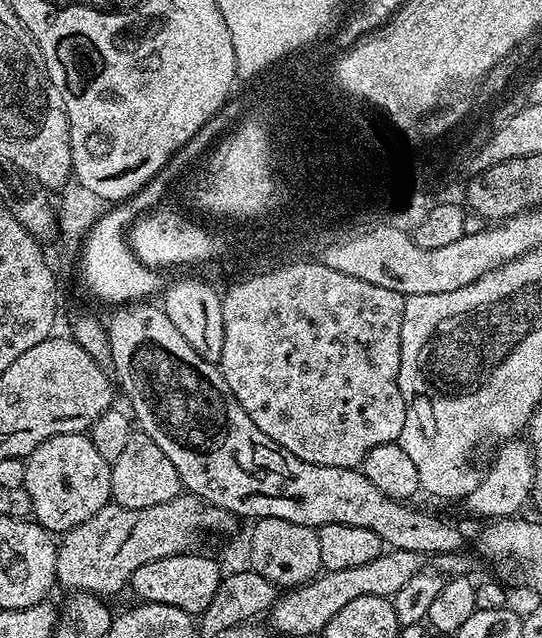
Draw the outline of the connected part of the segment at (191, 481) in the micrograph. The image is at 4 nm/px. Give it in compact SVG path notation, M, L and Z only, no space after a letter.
M135 301L124 306L117 306L111 313L113 315L106 319L106 326L108 329L108 340L110 341L110 353L114 361L115 382L118 384L119 390L121 387L124 390L125 397L132 402L130 411L138 424L139 430L144 431L146 437L150 437L150 441L154 441L154 445L158 445L158 449L162 449L162 453L166 453L166 457L170 457L170 462L174 464L174 469L178 469L178 477L183 490L187 494L197 495L211 507L221 507L234 516L243 517L245 515L249 521L278 517L282 521L294 521L294 525L306 525L307 527L317 529L326 525L334 525L335 523L370 529L370 533L378 533L380 540L391 550L418 553L422 557L428 557L428 555L429 557L450 555L461 550L460 546L464 543L464 535L454 524L447 523L446 520L439 519L438 516L431 515L428 511L419 511L416 507L408 507L412 505L409 505L407 502L386 497L386 493L382 493L382 489L375 487L364 476L363 470L354 467L323 467L322 465L307 463L298 457L294 457L294 453L282 449L282 445L270 441L270 437L266 437L266 433L262 433L262 429L258 429L258 425L254 425L254 421L250 421L246 409L242 409L242 405L238 405L234 393L230 393L230 385L226 385L226 381L222 377L219 366L206 361L202 357L198 357L198 353L194 353L194 349L190 349L190 341L186 341L186 337L182 337L182 333L178 333L178 329L174 329L174 324L170 322L170 317L166 317L163 306L156 305L156 307L151 307L148 303Z

